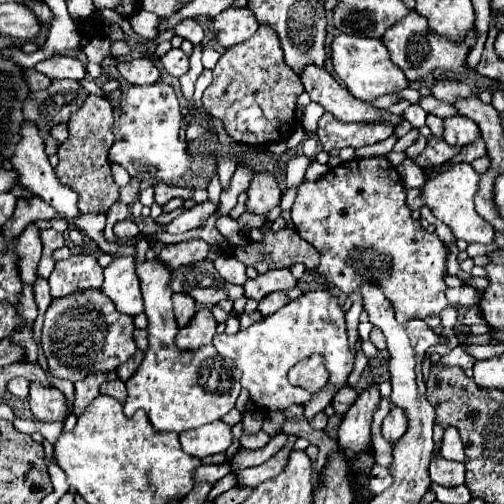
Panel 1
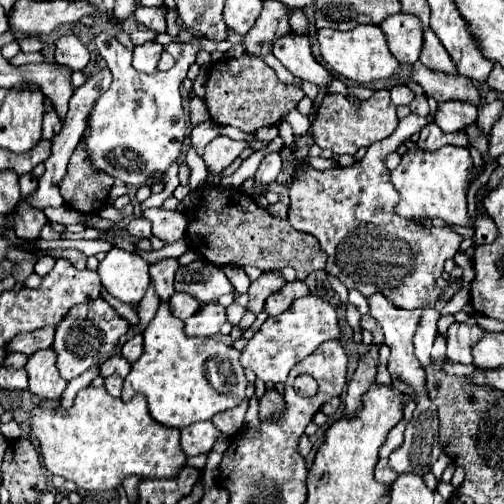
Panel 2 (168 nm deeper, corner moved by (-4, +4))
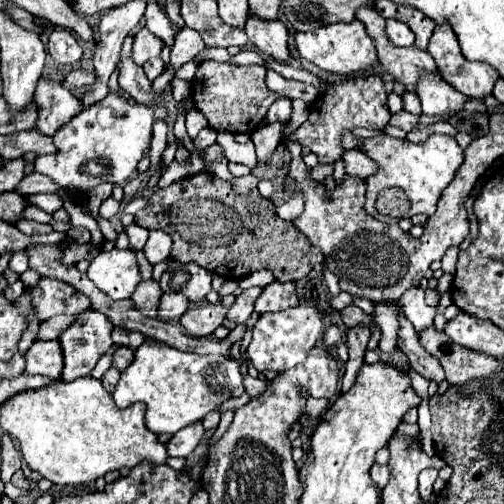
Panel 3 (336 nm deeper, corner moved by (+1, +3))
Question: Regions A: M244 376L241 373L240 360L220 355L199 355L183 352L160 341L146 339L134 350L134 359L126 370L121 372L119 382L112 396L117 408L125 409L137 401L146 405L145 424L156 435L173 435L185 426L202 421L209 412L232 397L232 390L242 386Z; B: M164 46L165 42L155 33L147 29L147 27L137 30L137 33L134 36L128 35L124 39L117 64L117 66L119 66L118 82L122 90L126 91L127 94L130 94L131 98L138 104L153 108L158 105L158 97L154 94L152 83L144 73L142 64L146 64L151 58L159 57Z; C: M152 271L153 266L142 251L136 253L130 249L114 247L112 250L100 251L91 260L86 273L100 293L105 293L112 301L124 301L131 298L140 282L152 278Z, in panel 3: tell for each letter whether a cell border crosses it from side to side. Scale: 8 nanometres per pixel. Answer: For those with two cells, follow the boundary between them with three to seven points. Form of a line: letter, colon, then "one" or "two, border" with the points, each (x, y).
A: one
B: two, border (133, 36), (131, 57), (136, 63), (141, 65)
C: two, border (136, 253), (135, 257), (142, 280)

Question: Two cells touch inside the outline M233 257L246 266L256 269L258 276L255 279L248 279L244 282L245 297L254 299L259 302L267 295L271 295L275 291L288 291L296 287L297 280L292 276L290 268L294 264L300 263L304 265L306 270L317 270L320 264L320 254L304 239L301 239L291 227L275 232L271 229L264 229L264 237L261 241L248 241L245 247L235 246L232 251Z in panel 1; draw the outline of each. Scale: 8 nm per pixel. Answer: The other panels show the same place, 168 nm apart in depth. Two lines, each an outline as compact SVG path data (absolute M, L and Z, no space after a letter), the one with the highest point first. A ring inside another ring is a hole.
M291 227L275 232L264 229L261 241L248 241L245 247L235 246L233 257L246 266L256 269L258 274L274 269L288 269L294 264L304 265L306 270L317 270L320 254Z
M274 269L267 273L259 273L255 279L244 282L245 297L259 302L275 291L288 291L296 287L297 280L288 269Z

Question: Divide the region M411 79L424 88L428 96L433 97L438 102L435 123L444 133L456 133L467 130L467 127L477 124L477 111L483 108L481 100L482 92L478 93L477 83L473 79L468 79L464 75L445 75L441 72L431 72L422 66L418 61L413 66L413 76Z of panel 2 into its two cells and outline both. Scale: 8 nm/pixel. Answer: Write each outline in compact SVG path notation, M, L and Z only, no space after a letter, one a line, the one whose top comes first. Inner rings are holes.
M418 61L413 66L411 79L421 85L425 93L436 99L438 104L446 101L465 101L475 105L478 110L484 106L481 100L483 93L478 93L477 83L473 82L473 79L464 77L464 75L445 75L441 72L431 72Z
M446 101L437 106L435 123L447 134L463 132L467 130L468 126L477 124L477 111L478 108L475 105L468 104L465 101Z

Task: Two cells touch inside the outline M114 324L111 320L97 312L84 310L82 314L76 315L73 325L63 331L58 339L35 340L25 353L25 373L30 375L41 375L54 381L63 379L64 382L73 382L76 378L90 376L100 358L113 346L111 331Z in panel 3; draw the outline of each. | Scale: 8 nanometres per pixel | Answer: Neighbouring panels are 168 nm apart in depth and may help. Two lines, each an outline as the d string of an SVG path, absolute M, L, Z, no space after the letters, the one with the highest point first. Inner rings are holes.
M91 307L84 310L82 314L76 315L75 323L63 331L58 338L64 356L64 368L61 373L64 382L73 382L76 378L90 376L91 370L114 344L111 336L113 327L114 324L107 316L91 310Z
M58 339L35 340L24 358L26 359L26 374L41 375L54 381L61 379L64 356Z

